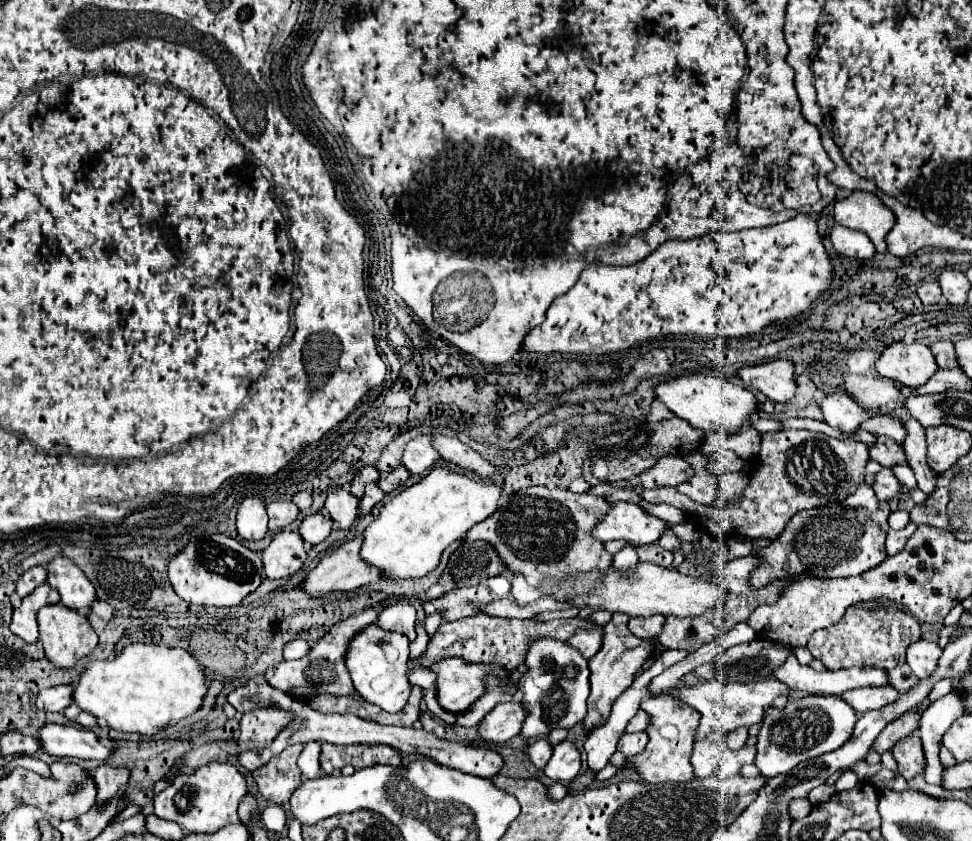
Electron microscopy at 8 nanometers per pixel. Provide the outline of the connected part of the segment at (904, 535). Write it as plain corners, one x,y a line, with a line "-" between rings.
909,522
905,530
889,530
885,541
887,555
892,556
895,552
899,552
899,548
905,544
907,538
911,538
915,530
917,526
913,522

